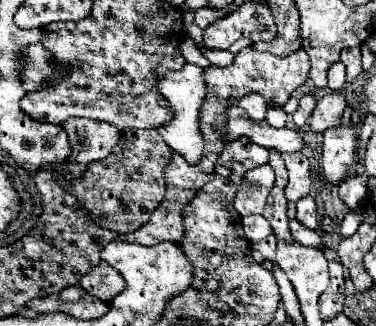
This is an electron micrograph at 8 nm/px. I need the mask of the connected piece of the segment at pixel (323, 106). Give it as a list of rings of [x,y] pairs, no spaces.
[[[341,92],[325,94],[317,102],[317,106],[315,106],[313,114],[311,114],[311,120],[309,120],[311,130],[313,132],[325,132],[327,128],[337,126],[341,122],[345,106],[347,106],[347,100],[345,100],[345,96]]]

